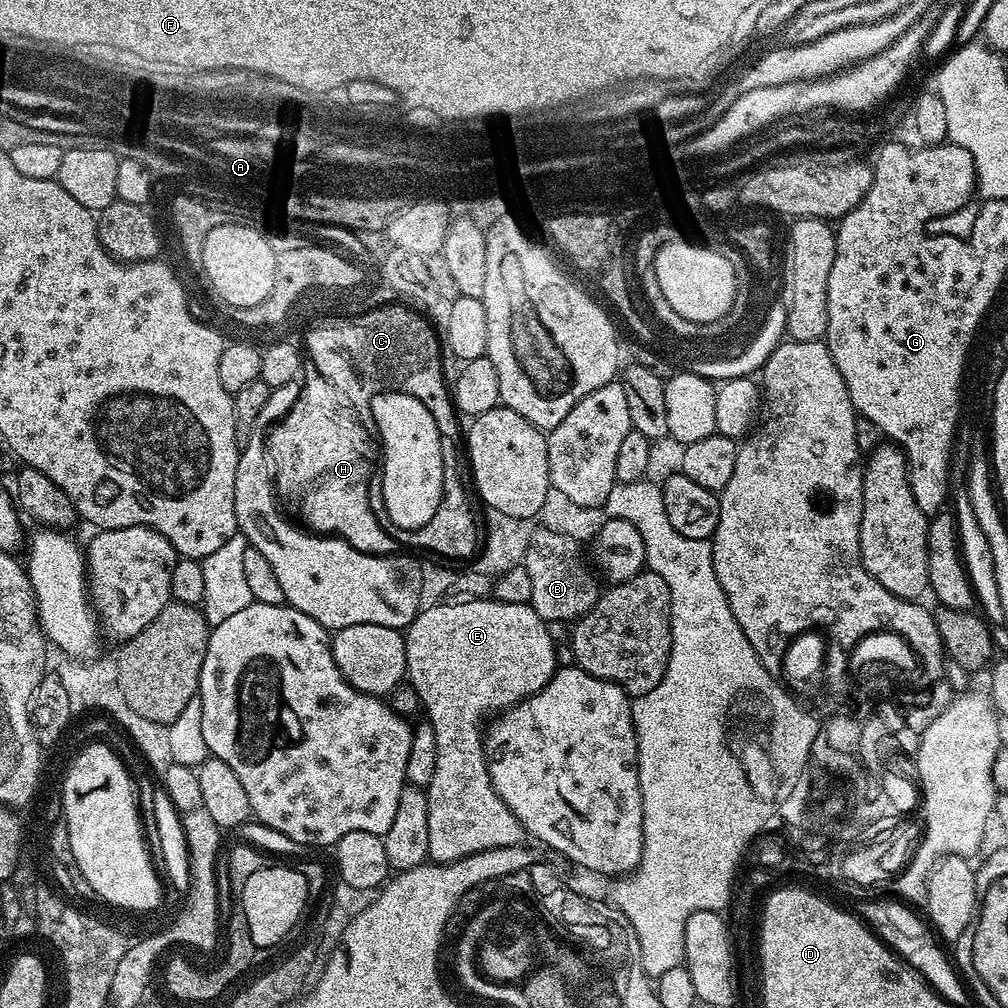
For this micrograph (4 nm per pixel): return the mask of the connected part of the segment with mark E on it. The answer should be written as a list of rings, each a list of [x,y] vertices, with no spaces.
[[[495,598],[457,599],[453,604],[439,602],[421,607],[420,613],[414,618],[414,622],[404,632],[404,649],[406,650],[406,666],[408,667],[406,680],[418,694],[423,715],[428,715],[425,716],[427,723],[434,726],[434,738],[438,742],[438,766],[434,766],[434,778],[429,782],[426,789],[428,793],[428,813],[430,814],[428,860],[434,864],[449,864],[455,860],[466,858],[470,854],[478,854],[482,850],[514,846],[525,839],[526,833],[523,826],[518,822],[518,818],[514,818],[510,806],[506,806],[506,802],[502,802],[502,798],[496,793],[490,782],[488,753],[484,746],[485,733],[482,731],[482,725],[485,723],[484,715],[487,712],[493,711],[492,713],[495,713],[497,710],[507,710],[514,704],[521,704],[523,700],[528,699],[538,690],[542,690],[542,686],[546,686],[546,682],[550,682],[550,678],[555,674],[558,667],[558,661],[556,661],[557,641],[552,640],[550,634],[547,633],[545,620],[534,611],[531,603],[511,604]]]

